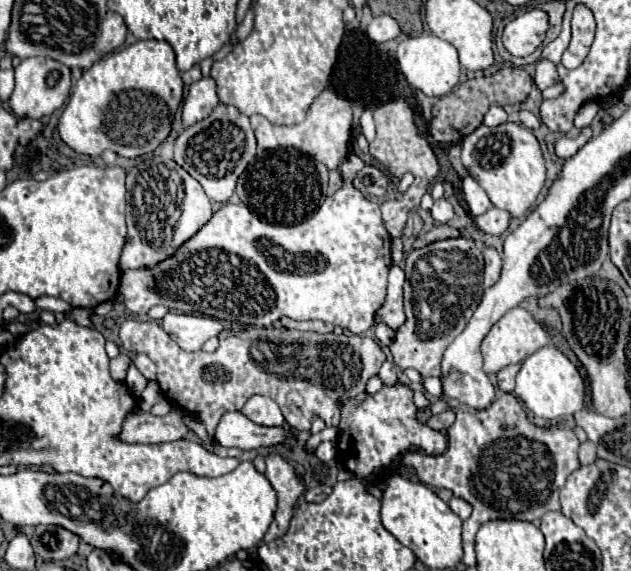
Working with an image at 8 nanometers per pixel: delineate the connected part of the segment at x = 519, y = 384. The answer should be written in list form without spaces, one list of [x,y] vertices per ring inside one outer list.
[[[544,346],[530,354],[522,370],[516,378],[516,390],[514,396],[536,416],[542,420],[556,420],[560,416],[570,416],[584,408],[584,380],[578,372],[578,368],[556,348],[556,346]]]

